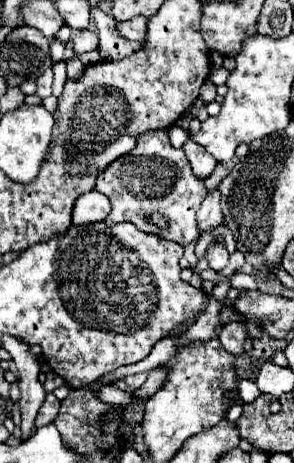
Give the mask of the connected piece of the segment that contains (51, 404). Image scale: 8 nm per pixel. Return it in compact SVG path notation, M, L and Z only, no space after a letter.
M49 393L49 395L45 397L45 403L43 403L41 409L39 409L39 415L37 415L37 419L35 419L35 427L39 429L39 427L43 427L43 425L53 423L57 413L59 413L59 399L57 399L53 393Z

